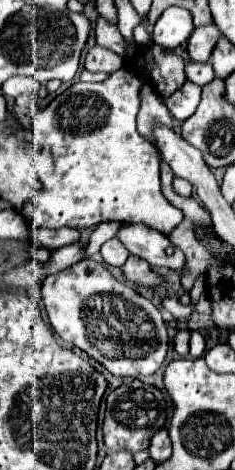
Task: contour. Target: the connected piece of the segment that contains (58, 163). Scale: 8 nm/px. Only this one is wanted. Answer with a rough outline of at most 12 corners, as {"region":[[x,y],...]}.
{"region":[[142,80],[76,82],[34,118],[32,228],[184,214],[136,130]]}

